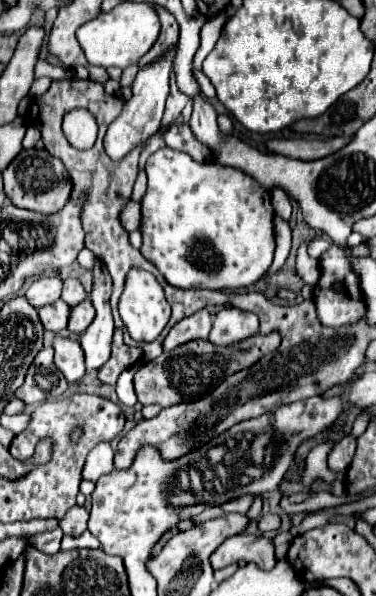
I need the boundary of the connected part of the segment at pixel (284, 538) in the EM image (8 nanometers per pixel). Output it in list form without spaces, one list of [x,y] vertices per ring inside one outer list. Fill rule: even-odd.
[[[278,532],[272,542],[274,542],[274,548],[276,548],[276,558],[286,558],[286,550],[290,548],[290,542],[292,542],[292,532]]]

